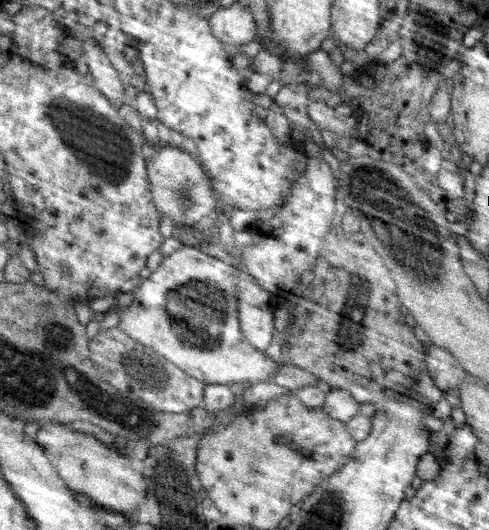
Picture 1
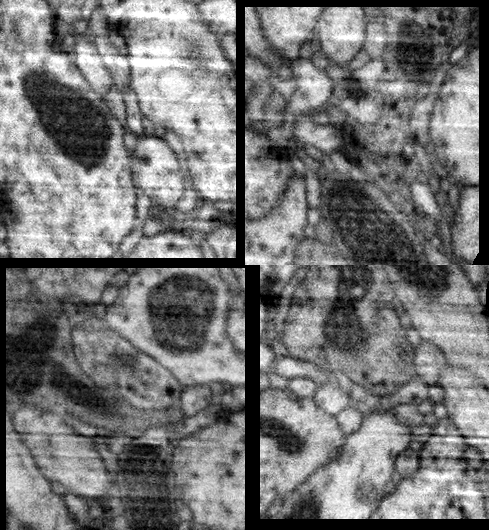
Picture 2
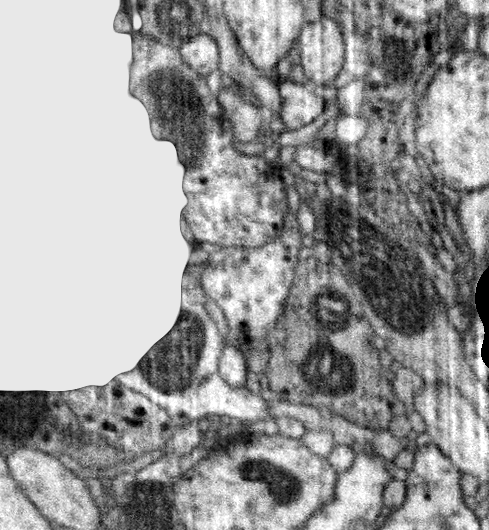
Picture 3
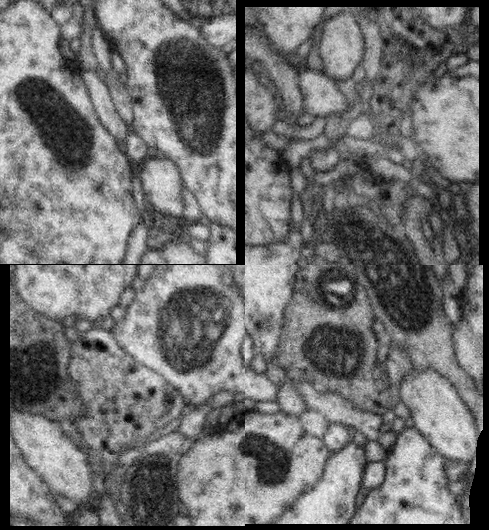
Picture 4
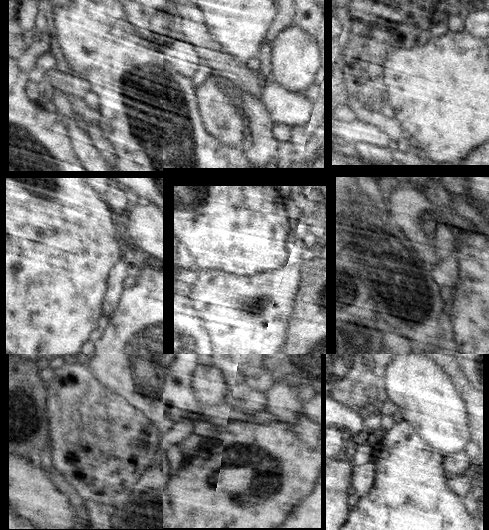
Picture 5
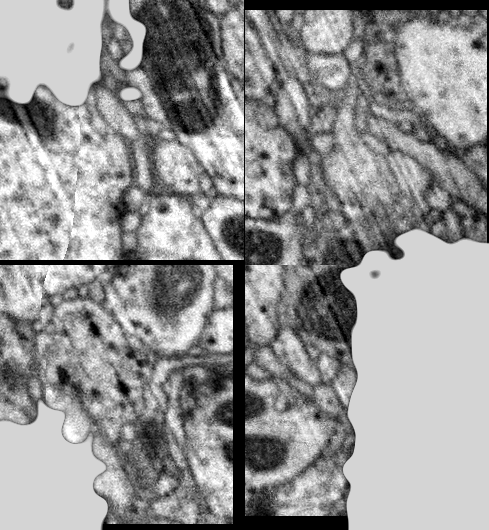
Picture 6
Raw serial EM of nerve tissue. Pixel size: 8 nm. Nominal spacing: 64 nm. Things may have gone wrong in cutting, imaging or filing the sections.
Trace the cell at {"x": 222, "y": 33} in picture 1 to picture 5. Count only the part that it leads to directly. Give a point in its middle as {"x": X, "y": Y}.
{"x": 183, "y": 56}

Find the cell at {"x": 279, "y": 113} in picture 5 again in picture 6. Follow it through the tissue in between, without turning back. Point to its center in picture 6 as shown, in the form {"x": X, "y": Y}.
{"x": 331, "y": 72}

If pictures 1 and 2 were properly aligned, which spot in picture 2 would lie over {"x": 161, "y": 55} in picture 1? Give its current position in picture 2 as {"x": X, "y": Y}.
{"x": 147, "y": 41}

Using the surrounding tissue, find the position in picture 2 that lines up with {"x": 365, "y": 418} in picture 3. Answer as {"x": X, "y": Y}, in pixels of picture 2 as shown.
{"x": 381, "y": 383}

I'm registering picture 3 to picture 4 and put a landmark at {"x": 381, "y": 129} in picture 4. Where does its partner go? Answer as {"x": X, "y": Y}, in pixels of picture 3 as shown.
{"x": 373, "y": 133}

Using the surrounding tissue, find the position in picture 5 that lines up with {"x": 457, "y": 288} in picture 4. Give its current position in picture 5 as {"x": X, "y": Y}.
{"x": 454, "y": 279}

